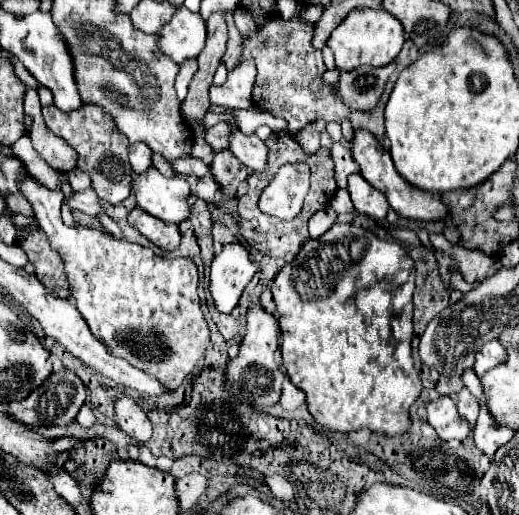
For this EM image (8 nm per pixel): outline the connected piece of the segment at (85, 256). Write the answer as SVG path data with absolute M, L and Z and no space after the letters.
M25 181L23 193L35 209L35 219L45 231L49 245L61 255L65 263L65 275L71 285L71 297L75 307L87 321L91 333L115 355L127 359L133 367L157 377L169 389L177 389L195 369L197 361L205 355L211 343L211 331L201 311L199 301L199 273L193 259L187 257L157 257L149 247L115 239L101 229L89 227L65 227L61 221L61 191L51 191L37 181Z

